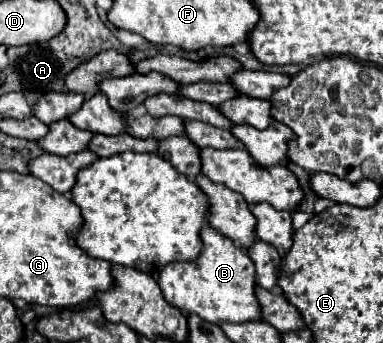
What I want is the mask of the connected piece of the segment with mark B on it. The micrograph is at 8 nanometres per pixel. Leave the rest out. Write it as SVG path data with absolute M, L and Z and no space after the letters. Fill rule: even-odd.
M207 224L199 234L203 248L197 260L167 264L159 272L159 286L165 300L185 314L193 312L213 324L261 320L261 308L255 298L255 266L247 252Z

